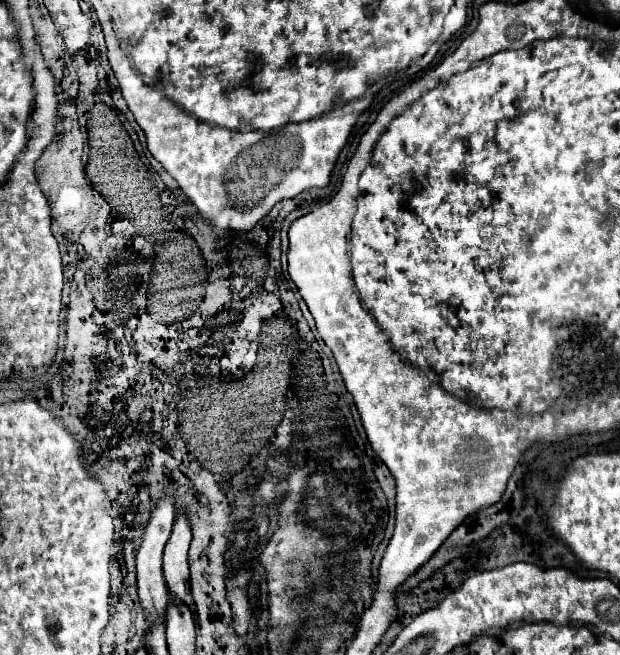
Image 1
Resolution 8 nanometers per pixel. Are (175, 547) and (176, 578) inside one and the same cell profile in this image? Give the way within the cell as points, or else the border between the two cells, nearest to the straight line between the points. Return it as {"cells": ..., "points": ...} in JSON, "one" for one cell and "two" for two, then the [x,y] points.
{"cells":"one","points":[[177,563]]}

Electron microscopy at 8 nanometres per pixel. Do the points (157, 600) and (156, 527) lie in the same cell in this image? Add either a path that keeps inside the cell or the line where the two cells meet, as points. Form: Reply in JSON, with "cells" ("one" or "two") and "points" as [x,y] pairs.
{"cells":"one","points":[[144,564]]}

